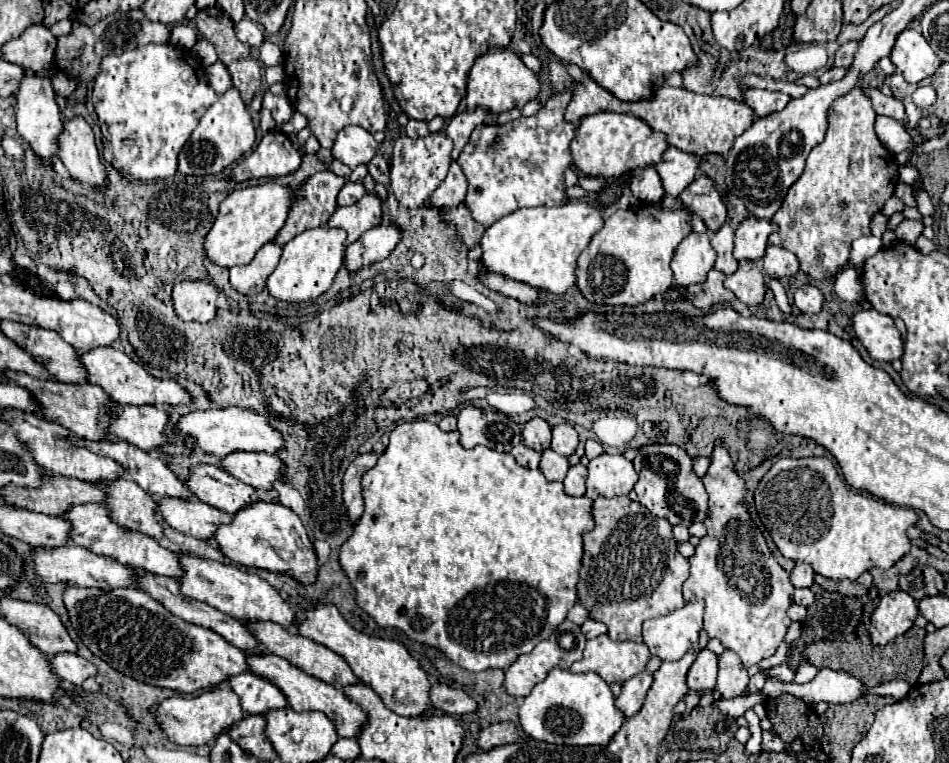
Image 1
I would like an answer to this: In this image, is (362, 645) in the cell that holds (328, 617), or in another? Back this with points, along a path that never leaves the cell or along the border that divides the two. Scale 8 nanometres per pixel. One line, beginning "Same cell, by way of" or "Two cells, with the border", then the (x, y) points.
Same cell, by way of (345, 631)

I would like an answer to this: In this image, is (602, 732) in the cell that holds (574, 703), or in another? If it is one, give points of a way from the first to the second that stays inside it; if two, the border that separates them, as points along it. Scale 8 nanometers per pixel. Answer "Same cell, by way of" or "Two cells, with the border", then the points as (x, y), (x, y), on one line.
Same cell, by way of (595, 714)

